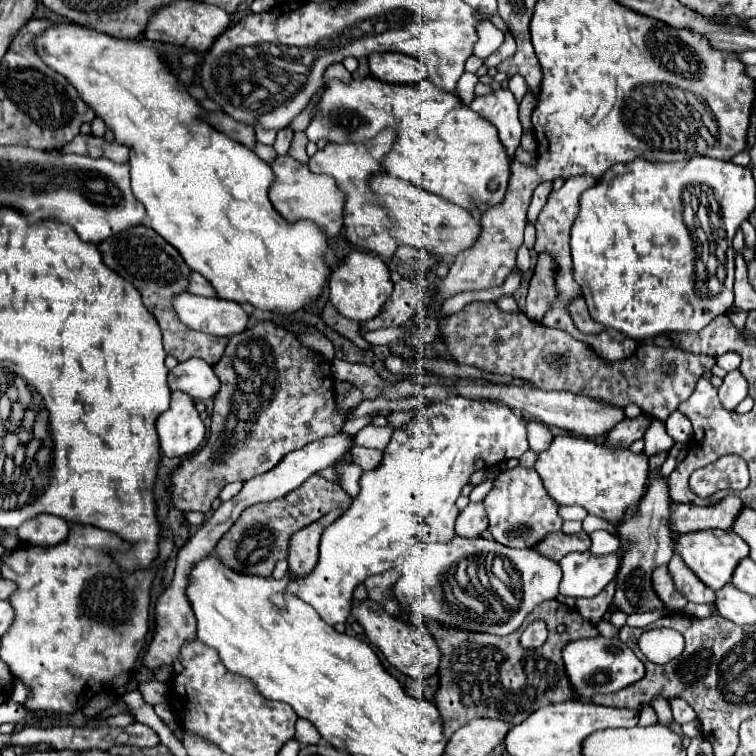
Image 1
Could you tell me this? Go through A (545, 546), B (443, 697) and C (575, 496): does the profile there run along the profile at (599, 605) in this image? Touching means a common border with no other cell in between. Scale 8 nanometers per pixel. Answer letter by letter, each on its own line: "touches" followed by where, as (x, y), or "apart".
A: apart
B: touches (584, 617)
C: apart

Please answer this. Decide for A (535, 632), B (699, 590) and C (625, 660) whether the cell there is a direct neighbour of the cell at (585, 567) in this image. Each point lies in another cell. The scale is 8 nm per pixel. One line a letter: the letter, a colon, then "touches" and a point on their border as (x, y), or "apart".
A: apart
B: apart
C: apart

